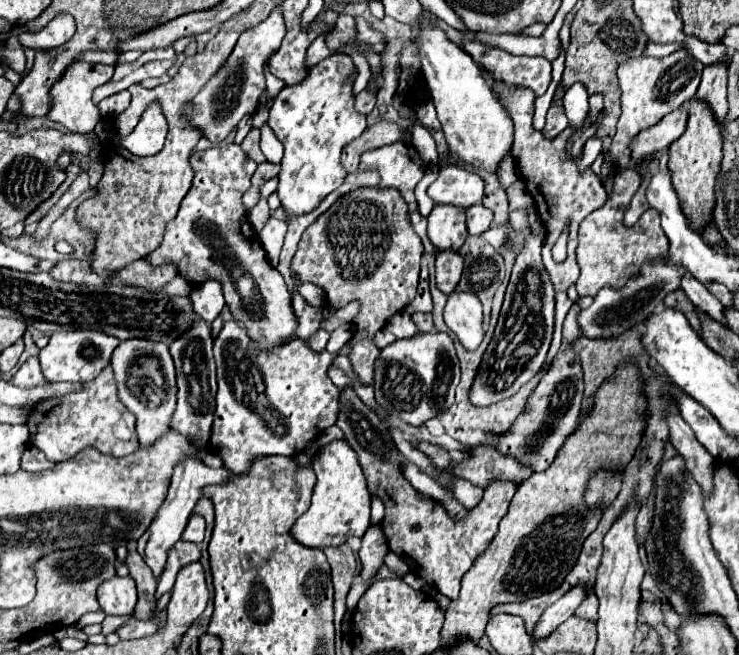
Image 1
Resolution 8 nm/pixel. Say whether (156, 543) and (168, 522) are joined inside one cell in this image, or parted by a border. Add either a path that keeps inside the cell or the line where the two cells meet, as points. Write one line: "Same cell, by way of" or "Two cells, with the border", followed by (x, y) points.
Same cell, by way of (157, 531)

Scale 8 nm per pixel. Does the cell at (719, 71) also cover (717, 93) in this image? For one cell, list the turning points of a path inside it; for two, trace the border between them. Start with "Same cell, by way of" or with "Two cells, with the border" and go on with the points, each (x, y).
Same cell, by way of (718, 82)

